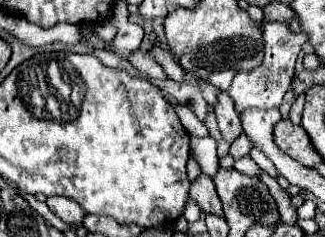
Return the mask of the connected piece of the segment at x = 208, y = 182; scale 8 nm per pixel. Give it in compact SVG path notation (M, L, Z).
M200 173L196 177L196 181L192 183L192 187L190 187L190 199L194 199L204 213L222 215L222 203L218 199L218 193L216 193L212 177Z

